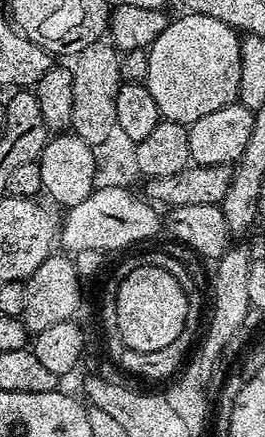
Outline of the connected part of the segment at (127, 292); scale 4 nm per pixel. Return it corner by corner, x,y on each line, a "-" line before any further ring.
137,267
126,278
116,284
117,295
112,299
115,304
115,316
119,320
119,336
124,349
135,352
154,352
172,344
183,332
187,319
188,296
186,287
181,287
182,279
176,274
157,267

